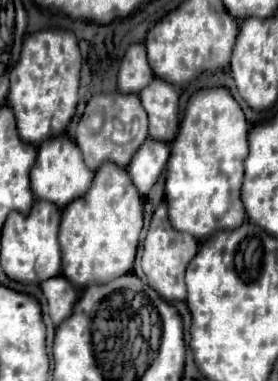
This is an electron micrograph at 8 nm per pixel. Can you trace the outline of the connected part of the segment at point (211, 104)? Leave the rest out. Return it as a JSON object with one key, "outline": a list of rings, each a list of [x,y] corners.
{"outline":[[[224,85],[198,89],[186,105],[166,165],[166,205],[172,227],[192,233],[196,239],[240,227],[246,219],[242,205],[246,157],[248,121],[230,89]]]}

